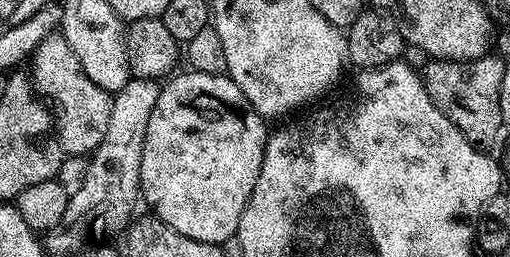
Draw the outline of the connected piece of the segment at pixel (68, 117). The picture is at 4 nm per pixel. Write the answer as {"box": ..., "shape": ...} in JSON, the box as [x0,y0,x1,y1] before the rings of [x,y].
{"box":[29,34,112,156],"shape":[[[52,34],[36,46],[29,57],[29,81],[32,91],[39,97],[50,113],[59,145],[68,156],[87,156],[105,138],[105,129],[109,127],[109,110],[112,93],[101,90],[77,62],[77,54],[69,50],[62,34]]]}

